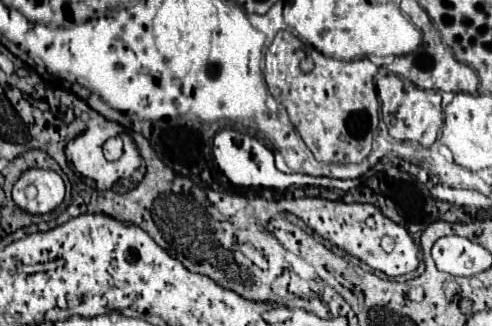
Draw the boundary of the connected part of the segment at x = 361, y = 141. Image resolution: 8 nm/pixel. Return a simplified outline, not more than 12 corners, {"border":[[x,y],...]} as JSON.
{"border":[[276,34],[270,94],[318,162],[362,162],[378,126],[378,68]]}

